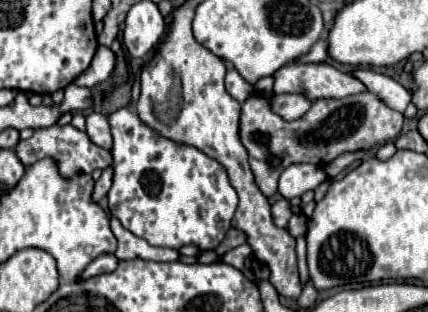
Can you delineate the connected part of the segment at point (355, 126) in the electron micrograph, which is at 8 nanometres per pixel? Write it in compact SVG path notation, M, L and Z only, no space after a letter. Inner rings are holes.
M370 91L342 97L314 101L306 117L296 121L284 121L270 109L270 101L264 93L254 93L242 103L240 115L240 139L250 155L250 167L256 177L256 185L266 197L272 197L278 187L280 173L292 163L326 165L346 151L372 149L378 143L396 139L402 129L398 111L390 109L380 97ZM326 123L326 133L320 133Z

